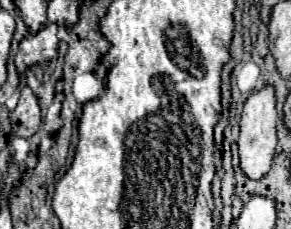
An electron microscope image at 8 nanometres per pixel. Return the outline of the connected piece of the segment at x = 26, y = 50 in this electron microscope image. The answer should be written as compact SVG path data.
M48 22L42 30L32 32L22 38L22 42L18 46L18 54L16 54L18 72L24 76L24 72L30 66L34 66L42 60L54 58L56 50L58 50L58 24Z

